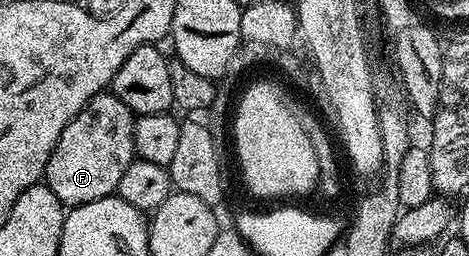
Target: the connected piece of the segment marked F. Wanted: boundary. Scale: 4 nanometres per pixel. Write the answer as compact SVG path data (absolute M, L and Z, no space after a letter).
M112 93L96 95L63 129L45 166L43 182L59 197L66 208L87 205L116 192L127 165L135 158L133 120L135 116L119 97Z

